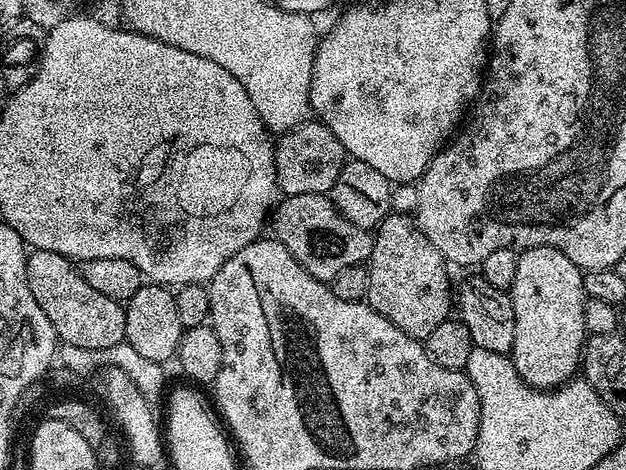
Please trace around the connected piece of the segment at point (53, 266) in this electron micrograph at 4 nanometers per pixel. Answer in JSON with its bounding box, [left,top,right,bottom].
[26,250,124,350]

